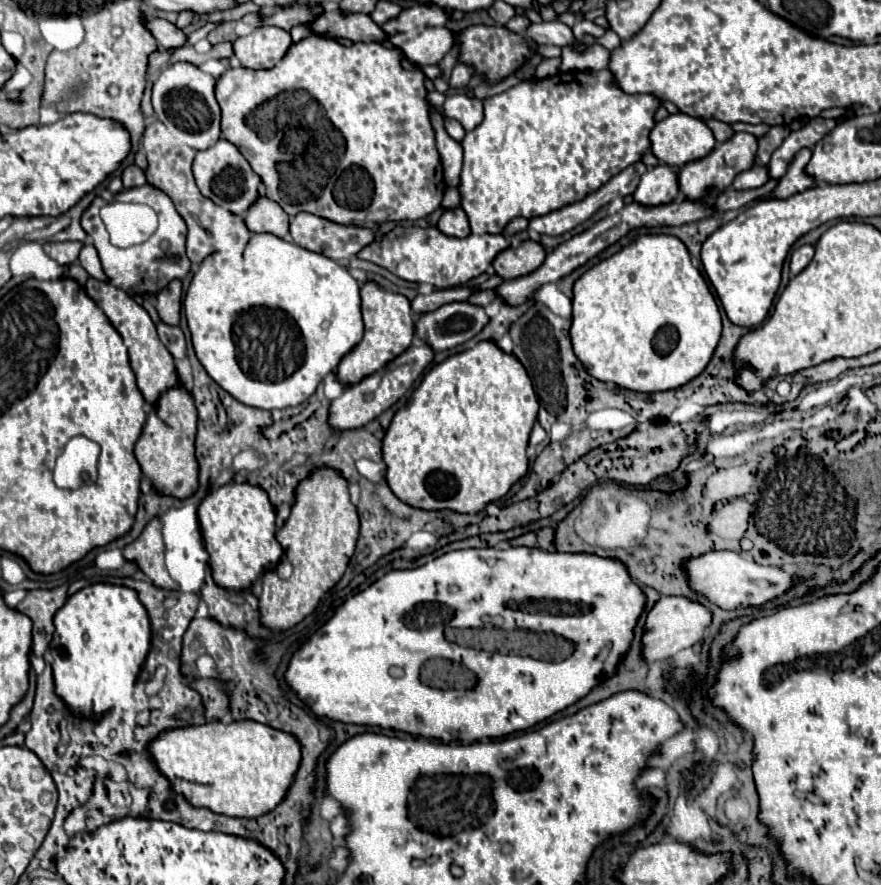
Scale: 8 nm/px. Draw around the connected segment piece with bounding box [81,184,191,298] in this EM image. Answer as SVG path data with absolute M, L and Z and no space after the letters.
M139 186L139 188L131 188L131 190L123 190L115 196L115 200L121 200L121 202L141 202L141 204L147 204L151 206L157 216L159 216L159 226L155 230L155 234L139 244L139 246L131 246L131 248L117 248L109 242L109 236L107 236L107 230L105 230L105 224L99 216L99 210L101 206L105 204L101 198L95 198L93 204L85 210L83 218L81 218L81 226L83 230L87 232L91 244L95 246L99 258L101 258L101 264L103 264L103 272L107 274L107 282L123 292L127 292L129 296L151 296L155 298L171 280L183 280L191 268L191 262L185 254L185 234L187 234L187 226L183 222L183 218L179 216L179 212L175 210L171 198L161 192L159 188L155 186Z

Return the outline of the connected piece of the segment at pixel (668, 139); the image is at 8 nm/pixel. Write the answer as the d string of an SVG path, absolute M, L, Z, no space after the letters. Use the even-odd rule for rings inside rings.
M673 114L657 122L651 132L651 152L669 166L701 160L715 144L715 136L707 124L687 114Z

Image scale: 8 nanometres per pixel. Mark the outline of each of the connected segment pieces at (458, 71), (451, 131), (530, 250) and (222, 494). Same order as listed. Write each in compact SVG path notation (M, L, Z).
M457 64L451 72L451 78L449 78L449 86L451 88L465 88L467 82L471 80L471 74L473 74L473 68L469 64Z
M445 118L445 130L447 130L447 134L449 134L453 140L457 140L457 142L461 142L463 136L465 136L465 128L463 128L457 120L451 120L451 118Z
M527 240L519 248L507 248L503 250L495 260L493 268L495 274L503 280L513 280L525 274L531 274L535 268L539 268L545 260L545 250L539 242Z
M225 484L211 492L199 506L199 524L211 556L213 580L221 588L249 590L253 582L277 568L283 548L275 540L275 508L267 492L253 484Z

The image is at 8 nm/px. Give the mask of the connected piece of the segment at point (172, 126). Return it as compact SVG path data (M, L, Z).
M177 62L161 70L153 84L153 108L169 132L193 150L207 150L221 138L221 108L215 100L215 78L189 62Z

